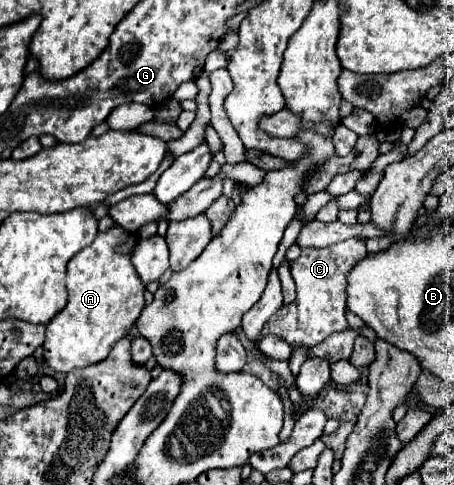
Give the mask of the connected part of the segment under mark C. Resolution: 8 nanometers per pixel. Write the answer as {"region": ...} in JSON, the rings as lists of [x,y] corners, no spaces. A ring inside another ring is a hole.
{"region":[[[348,239],[326,249],[302,249],[302,255],[292,261],[292,277],[296,281],[296,301],[290,305],[282,305],[276,315],[272,315],[262,329],[264,333],[274,333],[286,339],[292,347],[306,345],[314,347],[324,341],[334,331],[348,329],[348,321],[344,317],[346,309],[346,287],[348,287],[348,271],[366,255],[366,245],[358,239]]]}

